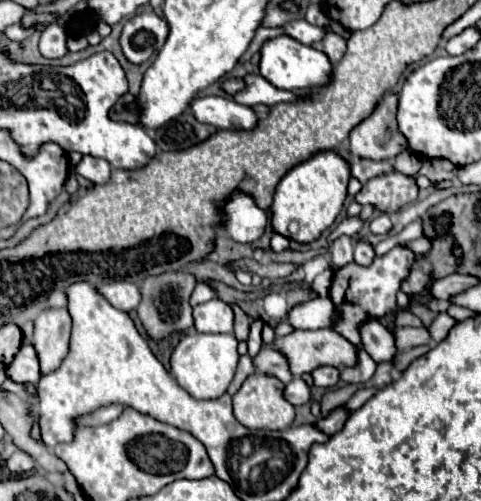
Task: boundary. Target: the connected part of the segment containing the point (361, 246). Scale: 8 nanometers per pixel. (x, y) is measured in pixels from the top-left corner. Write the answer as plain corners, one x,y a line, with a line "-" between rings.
358,240
354,244
354,262
368,266
372,262
372,258
374,258
374,246
368,240

